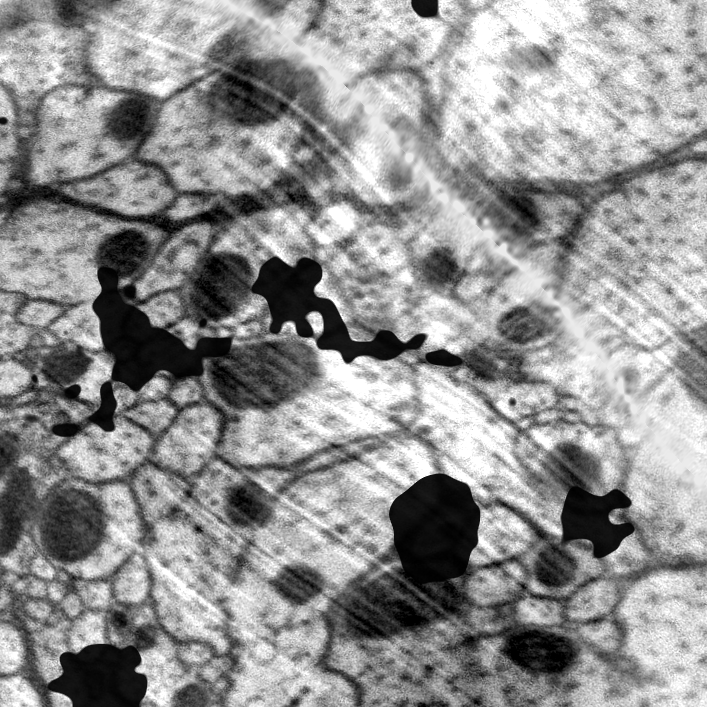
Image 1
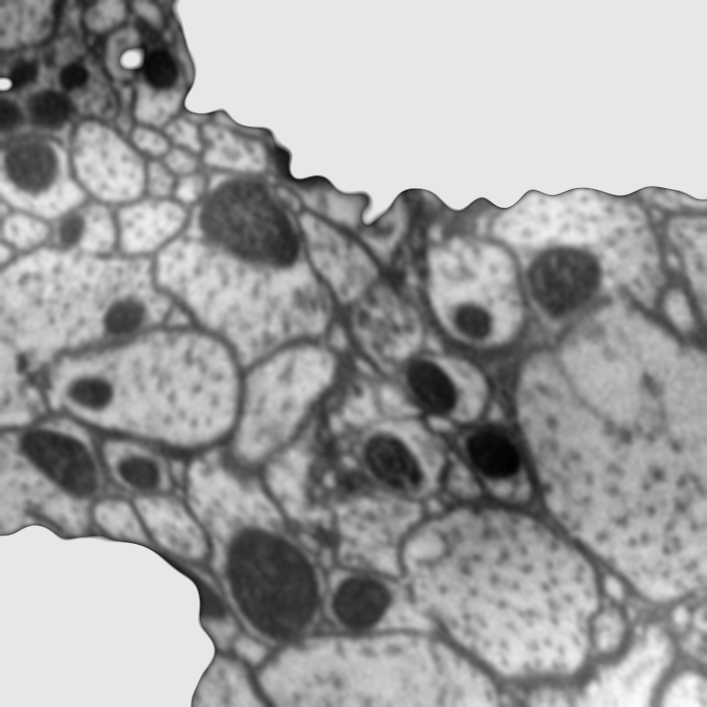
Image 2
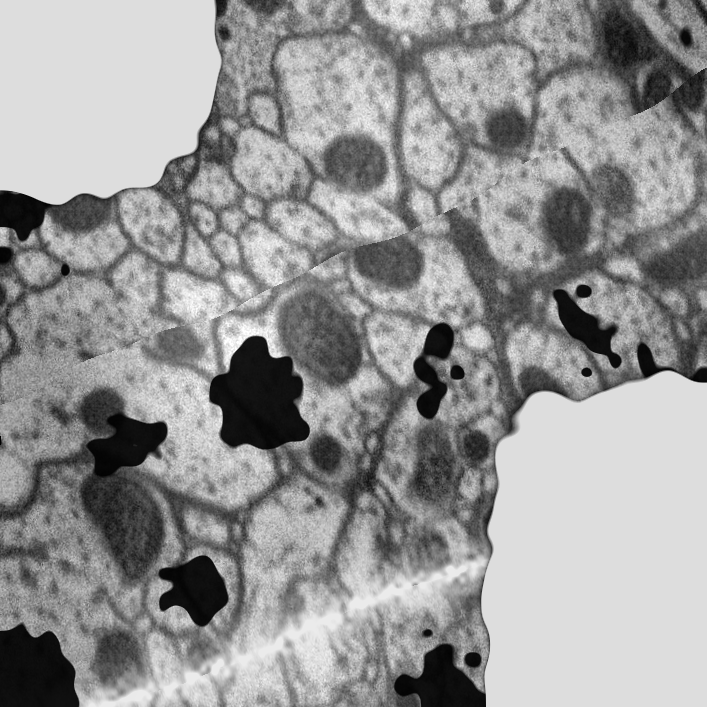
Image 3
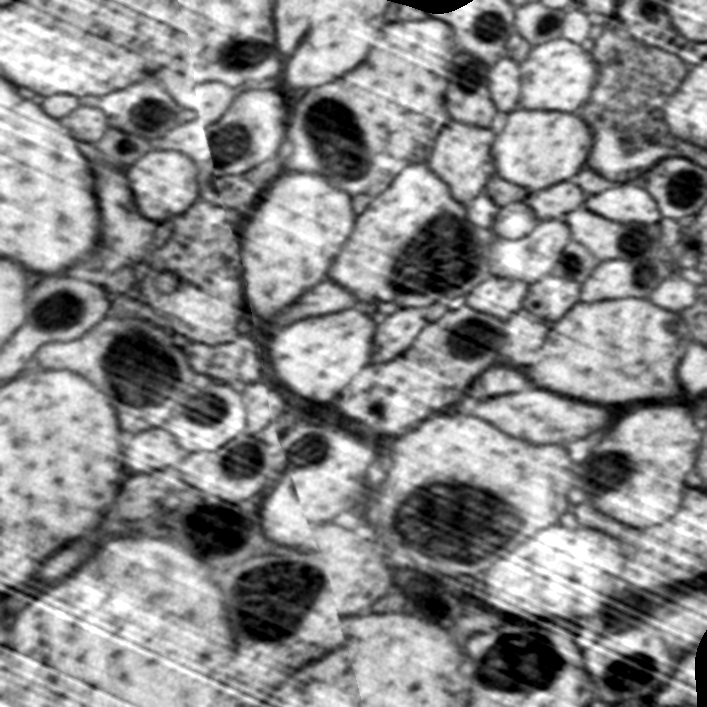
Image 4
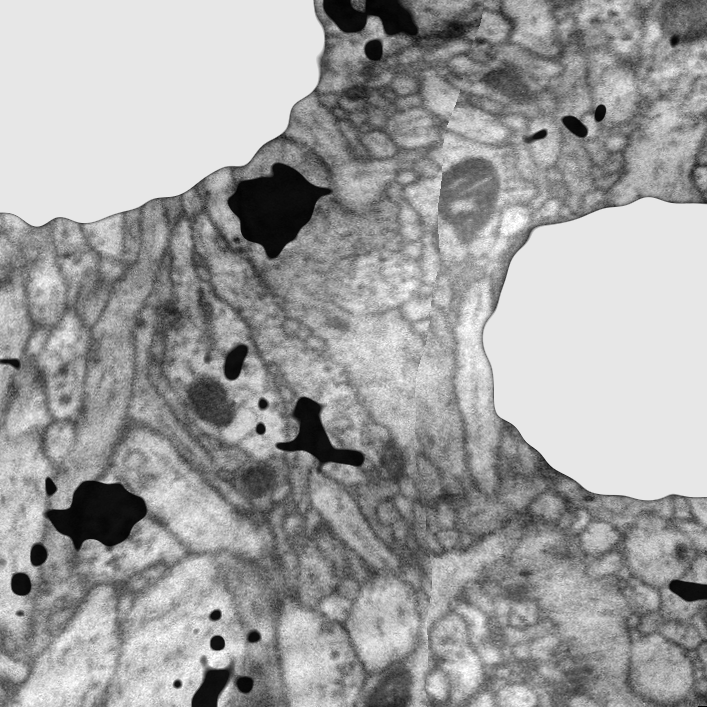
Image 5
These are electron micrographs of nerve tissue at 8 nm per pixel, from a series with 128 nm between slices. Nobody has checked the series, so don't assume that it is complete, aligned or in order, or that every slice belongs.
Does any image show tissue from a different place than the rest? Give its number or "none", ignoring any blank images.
5

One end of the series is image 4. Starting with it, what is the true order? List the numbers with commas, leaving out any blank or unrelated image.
4, 2, 1, 3

